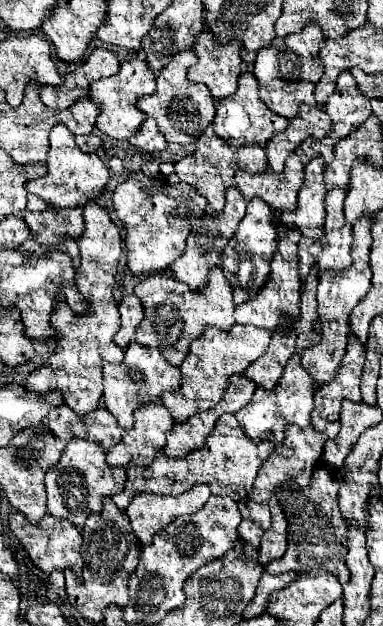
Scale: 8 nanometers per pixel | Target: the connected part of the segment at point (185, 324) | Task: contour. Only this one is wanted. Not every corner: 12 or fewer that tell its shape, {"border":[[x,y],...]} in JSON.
{"border":[[221,268],[191,292],[163,270],[139,282],[135,342],[177,368],[207,328],[231,330]]}

